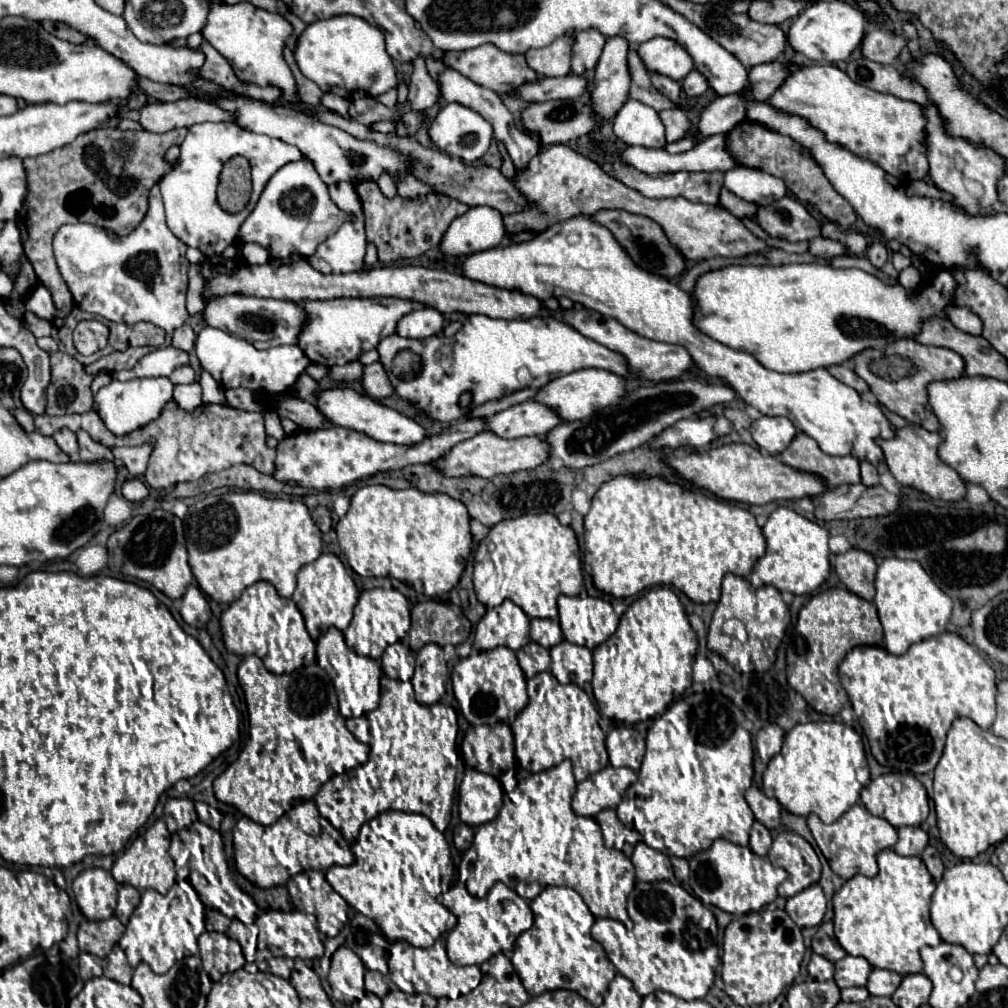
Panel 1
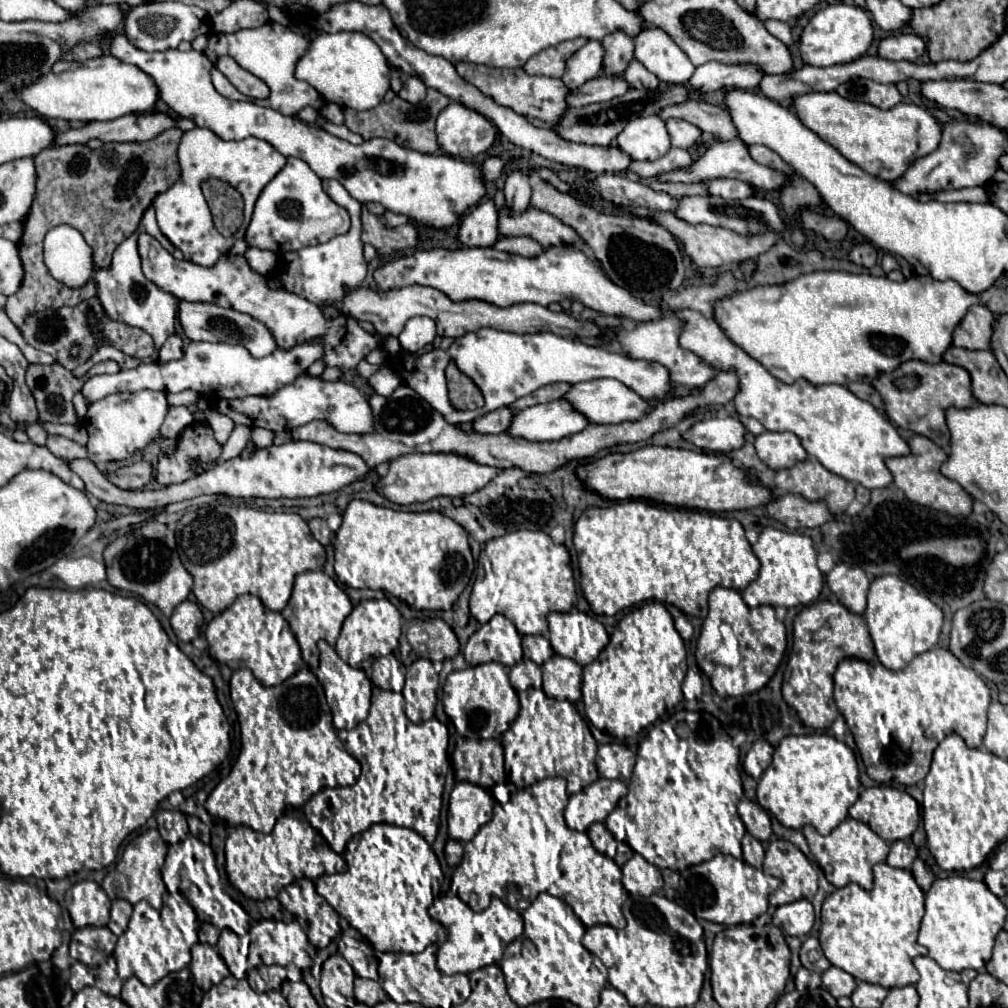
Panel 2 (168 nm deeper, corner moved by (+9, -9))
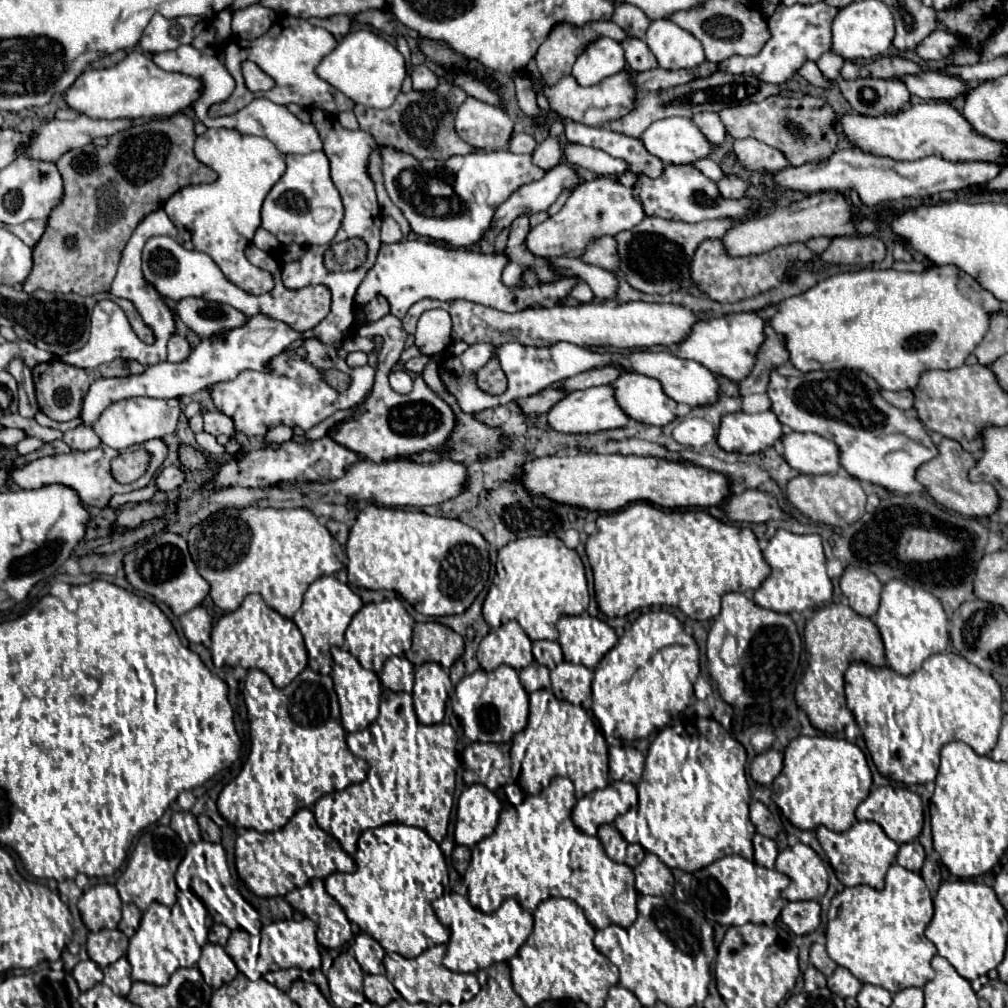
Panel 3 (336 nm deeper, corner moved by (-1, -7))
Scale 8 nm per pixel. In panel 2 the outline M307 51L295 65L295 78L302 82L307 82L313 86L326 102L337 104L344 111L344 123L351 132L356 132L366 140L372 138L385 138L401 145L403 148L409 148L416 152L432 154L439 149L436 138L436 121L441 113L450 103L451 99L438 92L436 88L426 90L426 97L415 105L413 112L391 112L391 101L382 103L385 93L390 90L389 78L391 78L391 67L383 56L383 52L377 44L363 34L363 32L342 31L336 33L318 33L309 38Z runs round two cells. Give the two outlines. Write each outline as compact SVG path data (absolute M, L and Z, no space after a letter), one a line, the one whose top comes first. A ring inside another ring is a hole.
M363 32L318 33L309 38L307 51L295 65L295 78L313 86L326 102L343 110L371 110L390 90L391 67L377 44Z
M428 87L425 99L415 105L415 111L413 112L391 112L391 101L389 101L388 103L380 103L371 110L344 109L344 123L351 132L361 135L364 141L372 138L385 138L393 140L403 148L432 154L439 149L435 132L437 117L450 101L451 99L448 96L444 96L436 88Z

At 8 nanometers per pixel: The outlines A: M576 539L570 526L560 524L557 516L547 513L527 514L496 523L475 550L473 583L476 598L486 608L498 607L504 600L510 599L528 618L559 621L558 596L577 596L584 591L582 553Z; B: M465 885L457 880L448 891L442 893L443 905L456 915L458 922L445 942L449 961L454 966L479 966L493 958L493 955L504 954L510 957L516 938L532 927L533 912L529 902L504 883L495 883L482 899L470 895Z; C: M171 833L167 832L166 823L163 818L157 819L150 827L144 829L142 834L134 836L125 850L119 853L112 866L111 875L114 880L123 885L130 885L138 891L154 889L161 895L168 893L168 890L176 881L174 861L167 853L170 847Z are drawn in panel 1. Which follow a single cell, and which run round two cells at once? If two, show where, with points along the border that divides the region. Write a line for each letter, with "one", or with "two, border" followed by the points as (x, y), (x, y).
A: one
B: one
C: one

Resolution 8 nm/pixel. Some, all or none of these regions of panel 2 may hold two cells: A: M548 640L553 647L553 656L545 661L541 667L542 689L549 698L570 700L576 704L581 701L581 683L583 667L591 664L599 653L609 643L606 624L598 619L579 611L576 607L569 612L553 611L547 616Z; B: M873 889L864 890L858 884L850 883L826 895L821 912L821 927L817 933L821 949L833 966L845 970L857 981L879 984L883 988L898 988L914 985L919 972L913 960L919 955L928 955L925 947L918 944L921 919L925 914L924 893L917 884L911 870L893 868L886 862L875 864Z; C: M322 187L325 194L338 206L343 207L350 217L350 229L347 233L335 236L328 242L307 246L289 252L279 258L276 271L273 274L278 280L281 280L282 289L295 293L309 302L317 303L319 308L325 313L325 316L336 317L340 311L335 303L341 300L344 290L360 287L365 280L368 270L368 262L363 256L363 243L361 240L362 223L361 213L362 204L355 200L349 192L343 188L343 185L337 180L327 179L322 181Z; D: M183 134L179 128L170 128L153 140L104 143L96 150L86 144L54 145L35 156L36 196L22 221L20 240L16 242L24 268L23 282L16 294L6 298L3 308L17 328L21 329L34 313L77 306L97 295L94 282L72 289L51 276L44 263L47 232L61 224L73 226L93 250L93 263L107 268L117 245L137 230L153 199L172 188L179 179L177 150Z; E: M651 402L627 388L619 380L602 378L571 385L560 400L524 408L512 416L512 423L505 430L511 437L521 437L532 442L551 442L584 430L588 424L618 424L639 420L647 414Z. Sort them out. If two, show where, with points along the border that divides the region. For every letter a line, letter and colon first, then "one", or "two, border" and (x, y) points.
A: two, border (554, 653), (570, 657), (582, 667)
B: one
C: one
D: one
E: two, border (562, 399), (576, 410), (590, 422)

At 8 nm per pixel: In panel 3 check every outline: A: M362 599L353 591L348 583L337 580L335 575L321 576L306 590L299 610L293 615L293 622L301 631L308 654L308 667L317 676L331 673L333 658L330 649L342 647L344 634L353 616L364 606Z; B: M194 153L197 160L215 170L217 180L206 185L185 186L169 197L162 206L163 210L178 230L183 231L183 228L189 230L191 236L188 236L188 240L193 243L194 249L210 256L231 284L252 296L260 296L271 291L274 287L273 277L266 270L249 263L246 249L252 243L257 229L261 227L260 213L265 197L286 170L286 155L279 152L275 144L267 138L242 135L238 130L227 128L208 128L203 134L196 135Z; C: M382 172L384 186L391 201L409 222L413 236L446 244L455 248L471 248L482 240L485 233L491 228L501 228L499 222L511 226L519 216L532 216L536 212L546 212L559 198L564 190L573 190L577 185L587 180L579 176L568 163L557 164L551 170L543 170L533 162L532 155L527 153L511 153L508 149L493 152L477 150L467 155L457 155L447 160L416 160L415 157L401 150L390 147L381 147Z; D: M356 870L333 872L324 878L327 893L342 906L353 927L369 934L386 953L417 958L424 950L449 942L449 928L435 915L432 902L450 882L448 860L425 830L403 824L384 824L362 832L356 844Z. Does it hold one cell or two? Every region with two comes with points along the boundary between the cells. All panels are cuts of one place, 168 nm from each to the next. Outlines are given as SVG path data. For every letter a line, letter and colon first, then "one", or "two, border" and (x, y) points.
A: one
B: one
C: two, border (546, 170), (543, 177), (521, 185), (495, 210), (492, 216), (492, 227)
D: one

